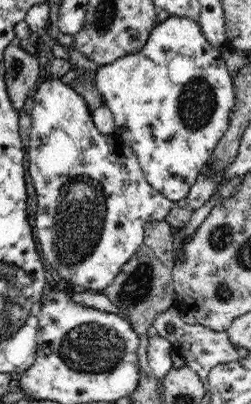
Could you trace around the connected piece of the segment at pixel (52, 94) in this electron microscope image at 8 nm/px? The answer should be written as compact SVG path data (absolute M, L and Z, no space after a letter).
M46 73L47 78L35 89L33 95L34 105L32 107L32 133L30 135L28 153L28 171L32 178L34 189L36 189L36 239L40 243L42 255L50 261L54 270L58 271L60 277L67 281L80 285L87 290L101 292L106 289L112 280L120 273L122 266L140 249L145 240L145 225L150 221L165 221L166 215L172 210L173 202L167 199L160 191L156 191L148 183L144 172L140 167L138 158L133 149L120 141L117 137L106 138L100 136L92 116L87 110L86 102L76 91L72 90L65 79L57 78Z

